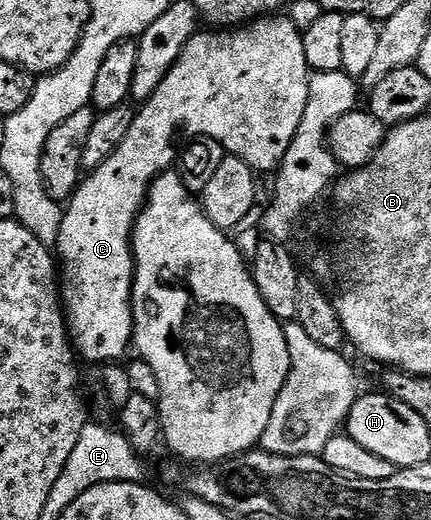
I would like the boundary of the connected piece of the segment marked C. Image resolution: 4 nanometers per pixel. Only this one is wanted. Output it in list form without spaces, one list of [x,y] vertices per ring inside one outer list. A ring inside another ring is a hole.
[[[265,16],[257,18],[255,22],[249,22],[239,28],[212,28],[204,32],[197,32],[194,37],[188,41],[182,48],[178,60],[170,68],[168,75],[158,84],[158,88],[143,103],[144,107],[139,107],[134,116],[134,124],[130,124],[130,133],[122,144],[102,164],[98,169],[91,171],[77,186],[75,194],[68,199],[66,209],[64,210],[64,219],[58,232],[58,240],[54,247],[58,255],[58,285],[62,299],[62,309],[64,320],[68,328],[70,341],[79,357],[88,362],[98,362],[97,364],[115,363],[123,359],[122,356],[127,352],[128,346],[134,342],[134,327],[132,324],[132,279],[134,277],[134,259],[132,256],[132,231],[136,228],[136,221],[140,218],[140,212],[144,209],[144,203],[148,200],[148,190],[152,186],[152,181],[160,177],[161,174],[169,173],[175,167],[178,161],[178,151],[185,145],[186,140],[194,138],[213,138],[222,144],[222,148],[231,157],[246,160],[250,168],[257,172],[263,170],[275,171],[286,156],[287,149],[290,148],[291,141],[294,140],[295,133],[298,132],[298,126],[302,124],[302,116],[306,109],[308,79],[310,71],[306,64],[306,48],[304,47],[304,36],[301,30],[292,23],[291,18],[287,16]]]

